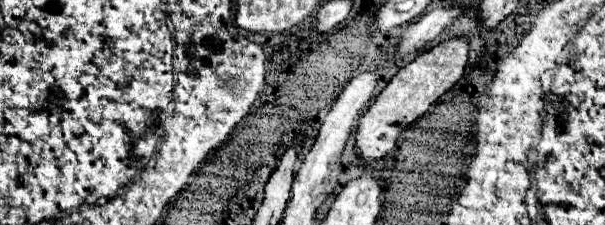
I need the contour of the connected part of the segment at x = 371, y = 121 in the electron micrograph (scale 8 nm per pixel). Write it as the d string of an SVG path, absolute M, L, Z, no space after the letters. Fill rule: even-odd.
M454 36L422 52L420 56L416 56L412 62L408 62L404 68L396 72L396 76L388 82L388 86L378 94L376 102L360 118L360 126L356 132L356 152L362 156L364 160L362 164L390 154L398 134L408 124L424 116L428 108L462 78L468 62L468 48L470 48L470 40Z

